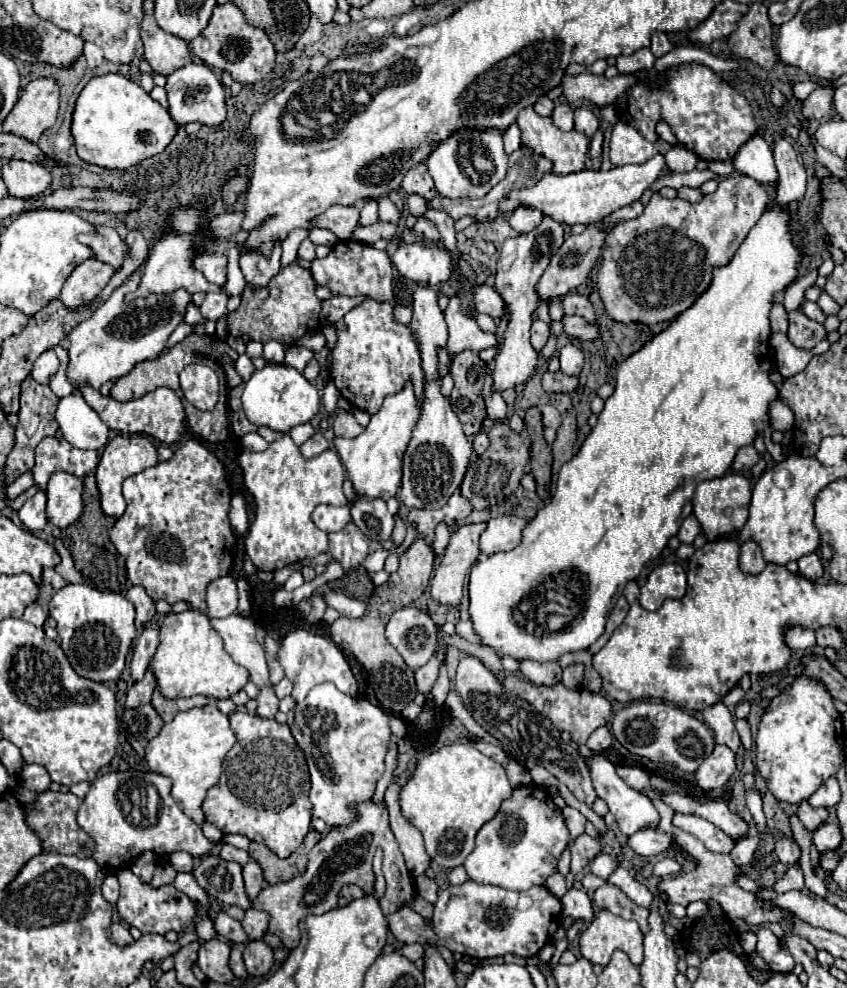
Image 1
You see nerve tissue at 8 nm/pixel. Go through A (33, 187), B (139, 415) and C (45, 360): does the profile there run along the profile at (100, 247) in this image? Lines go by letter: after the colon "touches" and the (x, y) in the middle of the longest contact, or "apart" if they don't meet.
A: apart
B: apart
C: apart

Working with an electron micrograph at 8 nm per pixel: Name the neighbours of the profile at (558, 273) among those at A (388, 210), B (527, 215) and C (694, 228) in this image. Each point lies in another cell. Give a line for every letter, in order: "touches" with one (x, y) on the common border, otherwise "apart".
A: apart
B: apart
C: touches (602, 244)

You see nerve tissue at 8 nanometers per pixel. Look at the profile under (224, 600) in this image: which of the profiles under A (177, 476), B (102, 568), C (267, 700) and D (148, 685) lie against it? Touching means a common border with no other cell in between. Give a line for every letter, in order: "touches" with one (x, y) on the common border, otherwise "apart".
A: touches (206, 589)
B: apart
C: apart
D: apart

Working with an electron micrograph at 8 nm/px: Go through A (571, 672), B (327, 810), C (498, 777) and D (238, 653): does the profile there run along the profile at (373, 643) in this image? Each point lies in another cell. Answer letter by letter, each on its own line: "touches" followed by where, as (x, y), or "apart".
A: apart
B: touches (384, 710)
C: apart
D: apart

